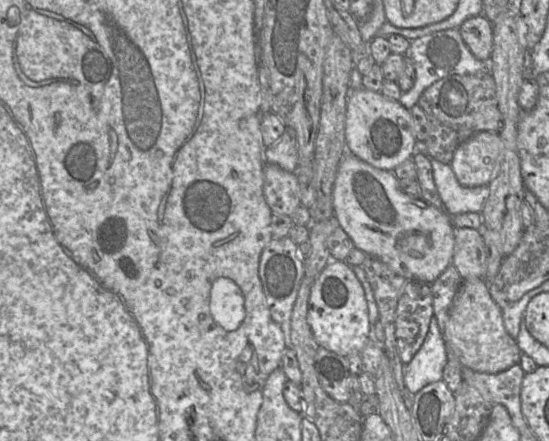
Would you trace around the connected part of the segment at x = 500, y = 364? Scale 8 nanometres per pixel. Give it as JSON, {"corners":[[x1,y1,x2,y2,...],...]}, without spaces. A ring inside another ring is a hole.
{"corners":[[483,278,463,280,447,314,447,321,444,324,443,338,448,350,455,353,455,357,462,366,468,367,481,373,499,373,518,364,521,351,515,341,506,331,502,310,491,297,488,283]]}

